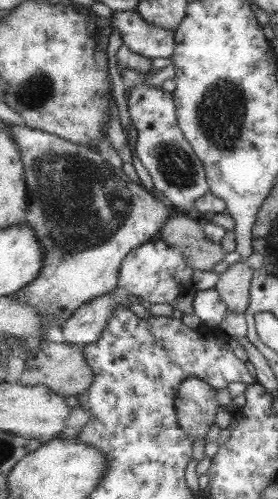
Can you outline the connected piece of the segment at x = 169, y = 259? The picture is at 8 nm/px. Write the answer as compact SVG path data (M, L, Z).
M164 240L148 241L131 249L120 262L117 286L126 293L140 297L145 305L170 302L180 289L190 289L194 270L186 264L184 256L172 249Z

